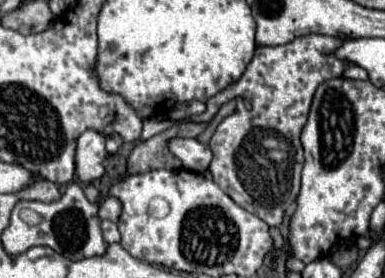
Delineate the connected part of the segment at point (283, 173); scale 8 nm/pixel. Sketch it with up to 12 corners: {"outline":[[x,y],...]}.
{"outline":[[338,37],[258,47],[220,99],[210,173],[278,227],[298,197],[300,131],[340,77]]}

